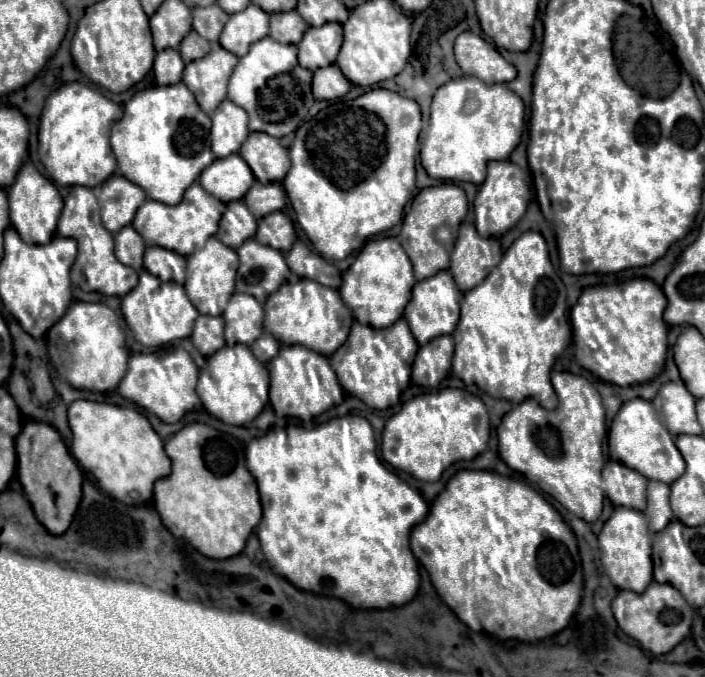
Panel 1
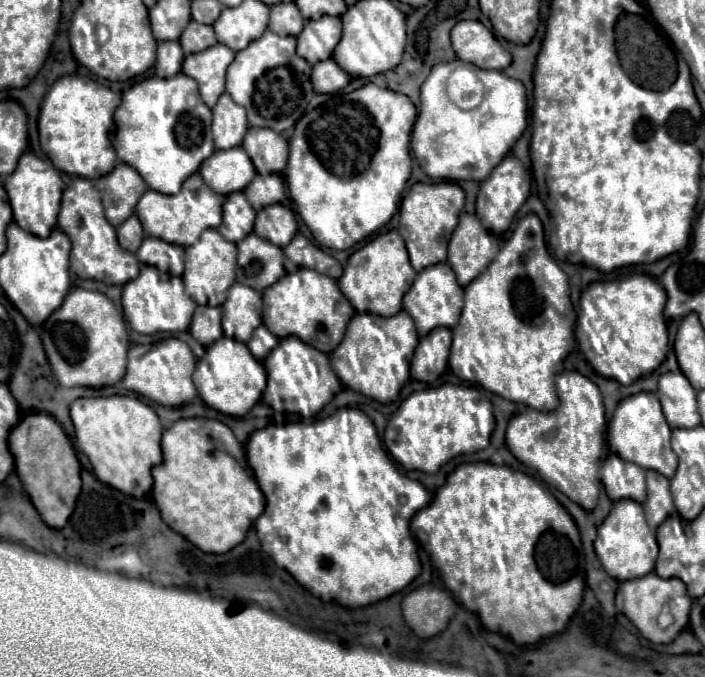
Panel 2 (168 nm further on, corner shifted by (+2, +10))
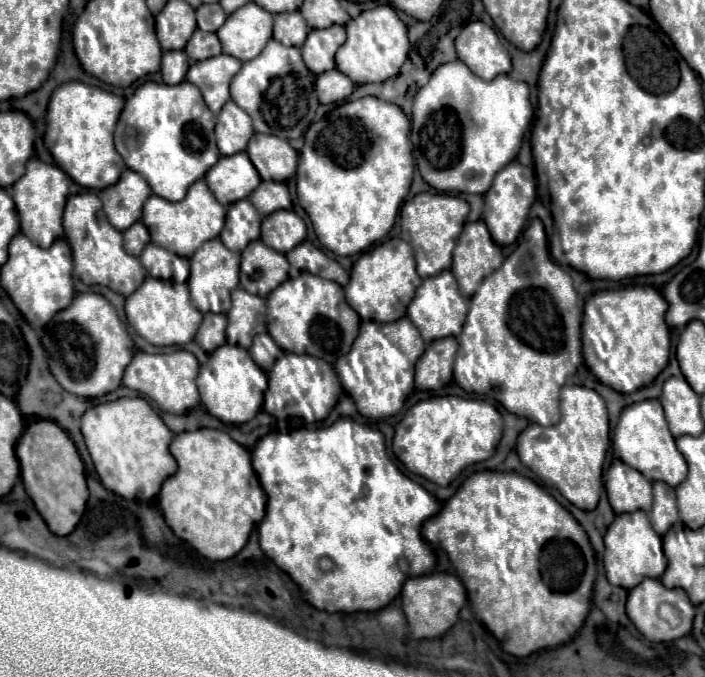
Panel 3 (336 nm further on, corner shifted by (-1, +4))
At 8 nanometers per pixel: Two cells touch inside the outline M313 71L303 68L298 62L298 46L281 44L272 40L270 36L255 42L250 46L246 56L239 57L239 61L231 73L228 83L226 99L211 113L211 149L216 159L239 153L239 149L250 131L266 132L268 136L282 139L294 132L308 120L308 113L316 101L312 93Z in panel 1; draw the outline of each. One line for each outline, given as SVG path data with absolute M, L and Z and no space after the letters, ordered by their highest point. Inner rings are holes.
M265 36L250 46L246 56L239 57L231 73L226 99L235 102L247 112L249 131L266 132L268 136L282 139L284 136L294 134L297 128L309 118L309 110L316 101L312 93L312 77L312 70L299 65L298 46L281 44L277 40L272 40L270 36Z
M225 99L210 117L211 149L216 159L239 153L243 142L250 134L247 112L235 102Z

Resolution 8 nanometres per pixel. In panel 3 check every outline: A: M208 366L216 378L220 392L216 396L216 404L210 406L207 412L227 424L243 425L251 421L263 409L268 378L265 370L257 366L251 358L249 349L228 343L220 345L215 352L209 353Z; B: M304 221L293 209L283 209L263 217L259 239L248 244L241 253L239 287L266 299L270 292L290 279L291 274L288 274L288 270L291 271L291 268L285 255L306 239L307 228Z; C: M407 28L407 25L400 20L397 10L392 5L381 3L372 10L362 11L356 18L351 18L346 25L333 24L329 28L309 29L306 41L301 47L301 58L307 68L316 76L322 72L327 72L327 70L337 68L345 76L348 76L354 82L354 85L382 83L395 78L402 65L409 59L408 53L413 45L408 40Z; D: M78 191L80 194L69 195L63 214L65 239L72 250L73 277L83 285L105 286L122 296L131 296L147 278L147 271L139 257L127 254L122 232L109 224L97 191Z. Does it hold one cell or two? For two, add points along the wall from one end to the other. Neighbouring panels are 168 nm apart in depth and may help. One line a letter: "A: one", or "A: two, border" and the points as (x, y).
A: one
B: two, border (259, 239), (272, 248), (284, 255)
C: two, border (345, 25), (346, 38), (335, 52), (335, 67)
D: one

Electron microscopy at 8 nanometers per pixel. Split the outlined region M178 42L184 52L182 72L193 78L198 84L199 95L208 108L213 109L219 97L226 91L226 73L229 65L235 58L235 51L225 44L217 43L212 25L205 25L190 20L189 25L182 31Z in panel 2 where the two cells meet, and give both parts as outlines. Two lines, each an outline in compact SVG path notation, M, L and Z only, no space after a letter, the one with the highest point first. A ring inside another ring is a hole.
M190 20L189 25L182 31L178 42L184 55L196 54L215 46L217 38L212 25L205 25Z
M220 43L184 57L182 72L197 82L199 95L210 109L226 91L226 73L234 58L235 51Z

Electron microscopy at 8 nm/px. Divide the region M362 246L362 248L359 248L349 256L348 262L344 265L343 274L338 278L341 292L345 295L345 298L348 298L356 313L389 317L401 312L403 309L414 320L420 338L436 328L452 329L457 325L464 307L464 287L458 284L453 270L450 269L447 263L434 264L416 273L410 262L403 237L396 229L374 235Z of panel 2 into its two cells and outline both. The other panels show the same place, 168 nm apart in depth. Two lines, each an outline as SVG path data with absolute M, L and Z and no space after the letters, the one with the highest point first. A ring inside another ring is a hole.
M391 229L389 232L372 236L362 246L362 248L359 248L359 250L356 250L356 252L349 256L348 262L344 265L343 274L338 278L341 292L345 295L345 298L348 298L356 313L389 317L401 312L402 298L409 291L409 287L412 286L414 278L416 278L416 270L410 262L403 237L401 237L396 229Z
M447 263L434 264L416 273L412 286L402 298L402 309L414 320L420 338L436 328L454 328L461 317L463 307L464 287L458 284L453 270Z

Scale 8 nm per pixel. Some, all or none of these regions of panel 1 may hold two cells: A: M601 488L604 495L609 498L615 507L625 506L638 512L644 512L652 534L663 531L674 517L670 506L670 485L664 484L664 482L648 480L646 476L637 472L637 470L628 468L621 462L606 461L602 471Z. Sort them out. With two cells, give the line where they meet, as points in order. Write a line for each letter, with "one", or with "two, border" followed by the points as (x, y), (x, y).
A: two, border (648, 480), (645, 488), (647, 503), (644, 511)

